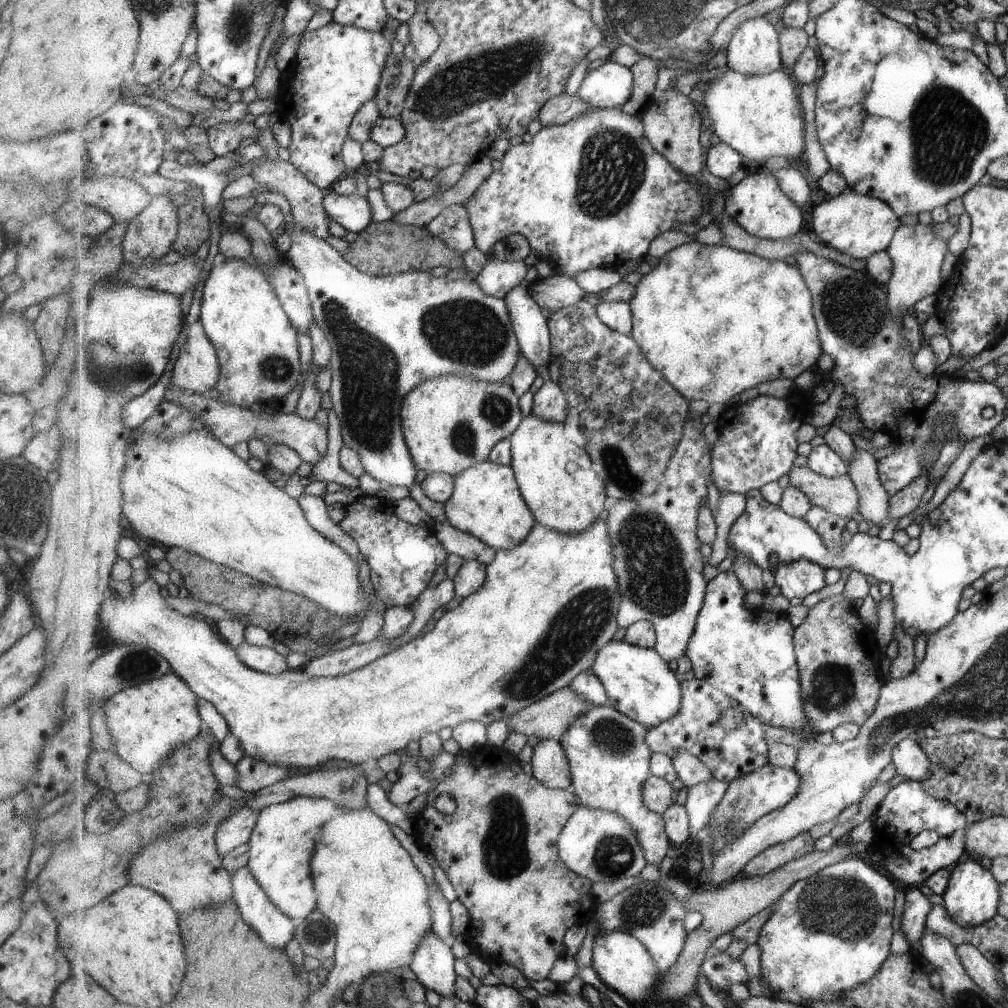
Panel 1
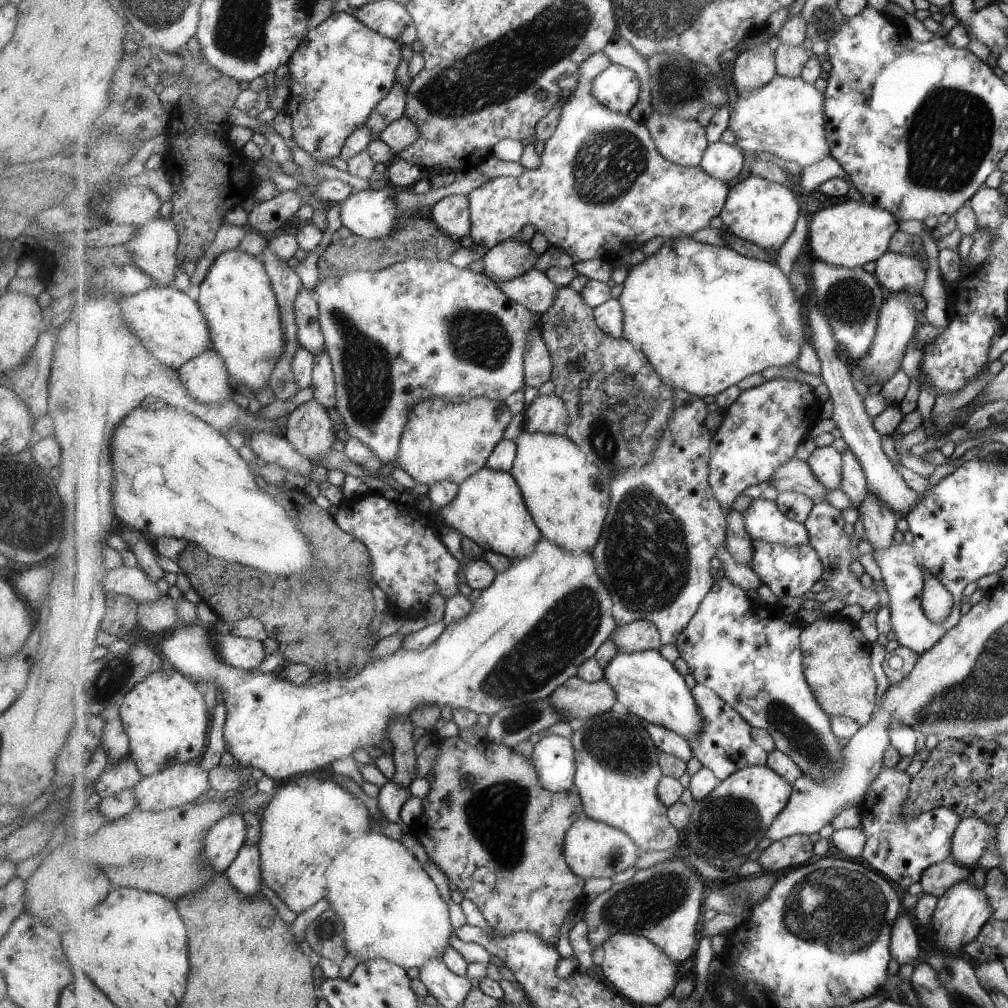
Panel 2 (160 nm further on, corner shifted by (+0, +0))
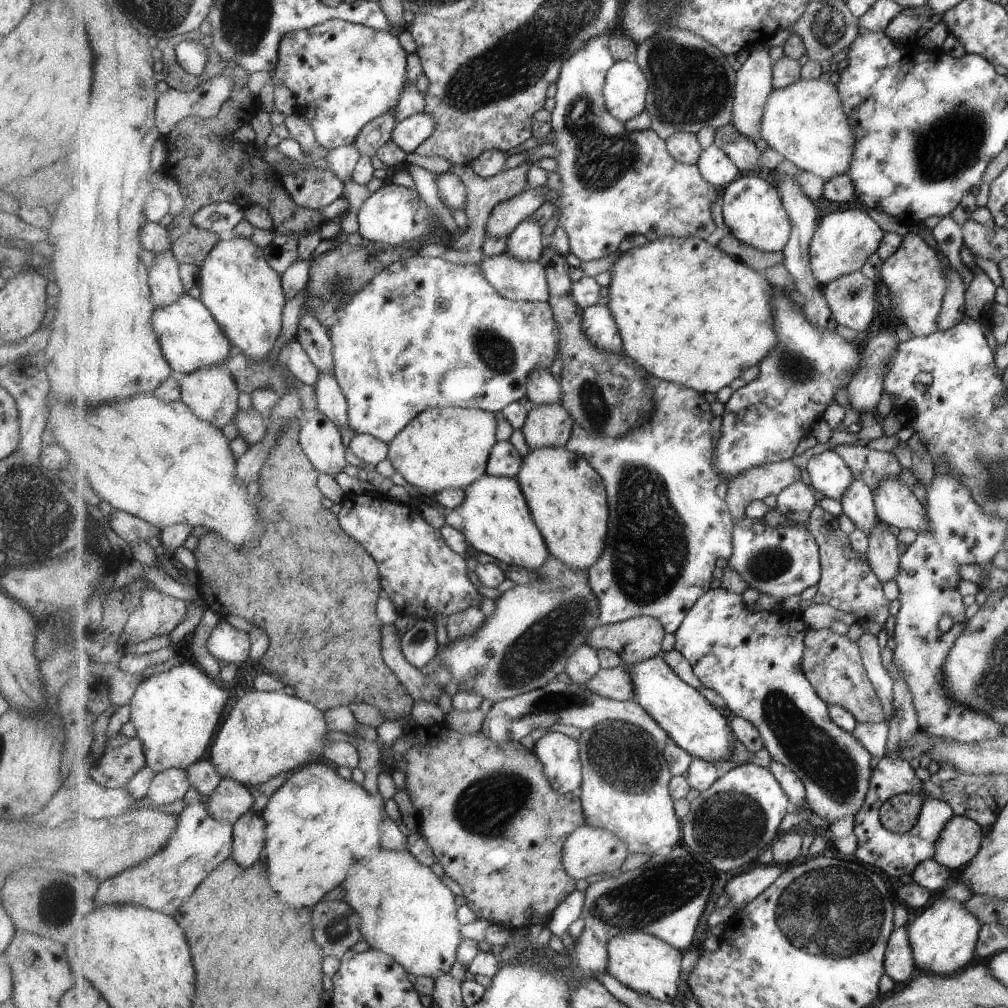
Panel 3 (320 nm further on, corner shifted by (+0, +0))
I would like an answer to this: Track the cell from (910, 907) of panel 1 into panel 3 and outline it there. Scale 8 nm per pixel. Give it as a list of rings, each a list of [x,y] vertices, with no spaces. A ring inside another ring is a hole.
[[[905,926],[895,928],[895,931],[891,932],[890,943],[886,948],[886,960],[883,960],[883,970],[895,984],[901,984],[916,974],[915,960]]]

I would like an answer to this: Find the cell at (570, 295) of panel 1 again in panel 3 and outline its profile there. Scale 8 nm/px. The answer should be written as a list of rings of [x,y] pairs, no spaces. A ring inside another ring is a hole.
[[[502,253],[480,257],[478,266],[483,276],[507,300],[549,301],[547,270],[542,261],[523,262],[511,254]]]

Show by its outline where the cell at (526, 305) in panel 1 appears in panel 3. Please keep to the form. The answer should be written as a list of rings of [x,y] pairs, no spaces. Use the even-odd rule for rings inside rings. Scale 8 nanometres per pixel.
[[[535,368],[529,379],[528,384],[528,399],[533,402],[533,406],[546,404],[547,402],[561,403],[561,383],[559,378],[555,378],[550,372],[550,368]]]

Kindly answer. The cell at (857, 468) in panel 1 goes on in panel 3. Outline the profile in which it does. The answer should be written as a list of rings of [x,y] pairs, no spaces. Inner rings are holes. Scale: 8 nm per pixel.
[[[880,521],[867,536],[868,551],[865,558],[881,583],[893,579],[893,576],[897,574],[899,563],[896,536],[891,534],[888,527],[887,524]]]

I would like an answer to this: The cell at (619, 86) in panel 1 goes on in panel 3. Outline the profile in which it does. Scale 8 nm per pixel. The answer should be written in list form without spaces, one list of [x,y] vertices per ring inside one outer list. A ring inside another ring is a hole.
[[[636,60],[619,61],[607,72],[605,102],[609,112],[627,123],[647,108],[649,80]]]

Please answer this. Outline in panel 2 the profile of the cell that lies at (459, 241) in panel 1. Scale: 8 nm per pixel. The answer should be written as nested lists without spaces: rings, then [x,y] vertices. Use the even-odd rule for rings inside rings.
[[[453,194],[443,198],[430,208],[429,216],[456,240],[465,238],[473,226],[469,195]]]

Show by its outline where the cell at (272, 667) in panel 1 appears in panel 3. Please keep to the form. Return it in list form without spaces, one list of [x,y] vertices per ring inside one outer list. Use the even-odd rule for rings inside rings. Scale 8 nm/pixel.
[[[220,618],[212,630],[207,643],[208,651],[214,657],[227,662],[227,664],[242,664],[249,658],[251,640],[247,632],[234,628],[227,620]]]

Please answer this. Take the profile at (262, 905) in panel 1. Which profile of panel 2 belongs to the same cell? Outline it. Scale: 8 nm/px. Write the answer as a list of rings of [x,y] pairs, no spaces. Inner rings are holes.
[[[245,844],[233,864],[225,872],[229,882],[243,896],[253,898],[261,892],[262,868],[261,852],[258,844]]]

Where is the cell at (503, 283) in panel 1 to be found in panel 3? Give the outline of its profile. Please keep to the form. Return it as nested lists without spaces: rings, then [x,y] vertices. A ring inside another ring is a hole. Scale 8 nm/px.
[[[533,217],[523,220],[517,230],[507,238],[505,254],[523,262],[539,262],[545,252],[543,228]]]

